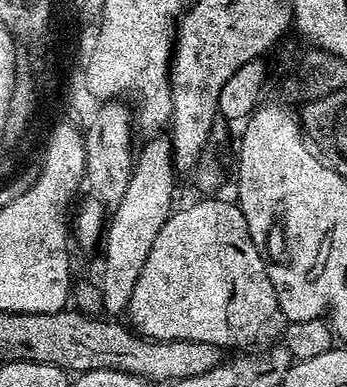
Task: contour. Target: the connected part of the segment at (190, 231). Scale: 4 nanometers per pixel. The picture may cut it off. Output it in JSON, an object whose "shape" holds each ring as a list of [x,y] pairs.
{"shape":[[[198,198],[187,208],[171,211],[164,226],[160,226],[160,234],[156,234],[156,242],[152,242],[152,250],[148,250],[144,268],[136,278],[128,307],[133,331],[145,339],[191,340],[208,342],[223,350],[246,350],[261,334],[262,327],[276,316],[276,290],[260,258],[260,250],[256,250],[256,242],[252,242],[252,234],[248,234],[248,222],[244,222],[244,214],[233,199],[220,199]]]}

